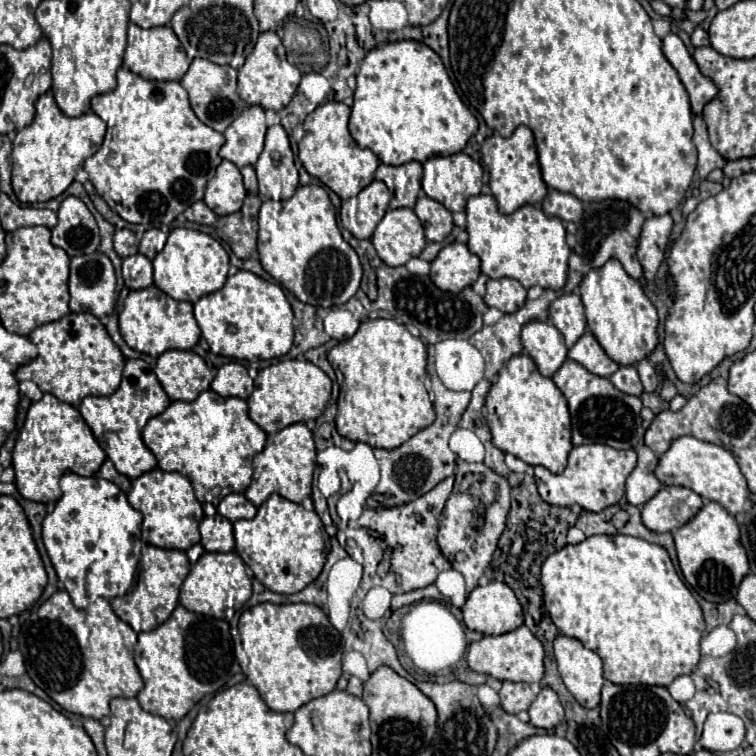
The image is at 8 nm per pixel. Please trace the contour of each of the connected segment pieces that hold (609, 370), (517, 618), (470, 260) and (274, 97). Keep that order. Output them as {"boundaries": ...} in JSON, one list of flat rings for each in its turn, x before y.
{"boundaries":[[[590,330,584,332,582,338,568,350,568,358,572,358,580,366,584,366,588,372,602,378,610,378,620,368,616,362,612,362,606,356,606,352,602,350,602,346,598,344,598,340]],[[488,582,470,592,464,608,468,630,498,636,522,626,522,606,504,582]],[[452,242,440,250,430,262,432,282,446,292,462,292,480,276,480,260,466,248,466,244]],[[274,30,260,34,260,38,258,38,254,50,250,52,250,56,246,58,244,66,238,68,238,94,240,94,240,98,248,104,258,104,264,110,276,110,276,112,282,110,292,100,292,96,298,90,300,78,302,78,298,68,285,58,280,59,278,46,280,46,280,38]]]}

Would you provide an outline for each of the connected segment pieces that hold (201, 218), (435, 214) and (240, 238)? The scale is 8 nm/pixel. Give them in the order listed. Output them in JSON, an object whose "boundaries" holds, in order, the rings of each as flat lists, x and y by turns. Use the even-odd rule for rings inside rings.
{"boundaries":[[[200,200,200,202,196,202,196,204,192,204,186,212,184,212,184,216,190,220,190,222,198,222,198,224,214,224,214,220,216,220,216,214]],[[420,198,414,206,414,212,420,218,430,242,442,242,454,228,452,212,448,212,440,202,432,198]],[[248,194,244,206,236,214,222,216,216,232,220,240,224,240,232,252,246,260,256,254,256,238,258,238,258,210,260,210,260,196]]]}

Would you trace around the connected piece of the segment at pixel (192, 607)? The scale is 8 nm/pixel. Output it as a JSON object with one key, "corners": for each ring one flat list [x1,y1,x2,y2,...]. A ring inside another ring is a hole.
{"corners":[[204,552,196,564,192,564,180,588,180,604,190,612,212,616,218,620,228,620,238,612,246,600,252,596,252,580,246,574,246,566,236,552]]}

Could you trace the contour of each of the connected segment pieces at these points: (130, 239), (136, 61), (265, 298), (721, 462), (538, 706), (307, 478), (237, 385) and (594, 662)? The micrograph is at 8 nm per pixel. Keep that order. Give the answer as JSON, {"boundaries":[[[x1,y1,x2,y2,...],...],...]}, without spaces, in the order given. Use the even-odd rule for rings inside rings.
{"boundaries":[[[122,228,122,230,116,230,114,234,114,250,120,258,126,258,126,256,132,256,138,252,138,244,136,244,136,236,132,230,128,228]],[[130,24,127,31,124,66,128,66,134,74,138,74,146,80,180,80,188,70,190,60,170,26,144,30,136,24]],[[238,270,222,290,200,298,194,316,210,350,234,360,270,360,288,354,294,342,294,314,278,284]],[[680,436,676,438,670,448,660,456,658,466,654,470,656,478,664,486,684,486,700,494,702,498,708,498,712,502,718,502,724,506,732,516,742,512,744,502,748,500,748,486,746,478,742,476,736,458,722,446,698,440,694,436]],[[542,688,536,700,532,702,530,710,530,724,544,730,554,730,564,720,564,708,550,688]],[[302,422,286,426,284,430,270,434,264,450,254,456,252,484,248,486,244,496,254,506,260,506,264,500,268,500,270,494,280,494,282,498,300,504,312,492,314,466,316,466,316,446,312,440,312,432]],[[228,362,220,366,216,372,216,388,214,388,214,380,210,388,216,390,220,396,236,396,236,398,246,400,252,394,254,382,242,364]],[[568,636,556,638,554,656,558,672,576,702,584,708,596,708,600,704,600,690,604,684,600,656,584,648,576,638]]]}

